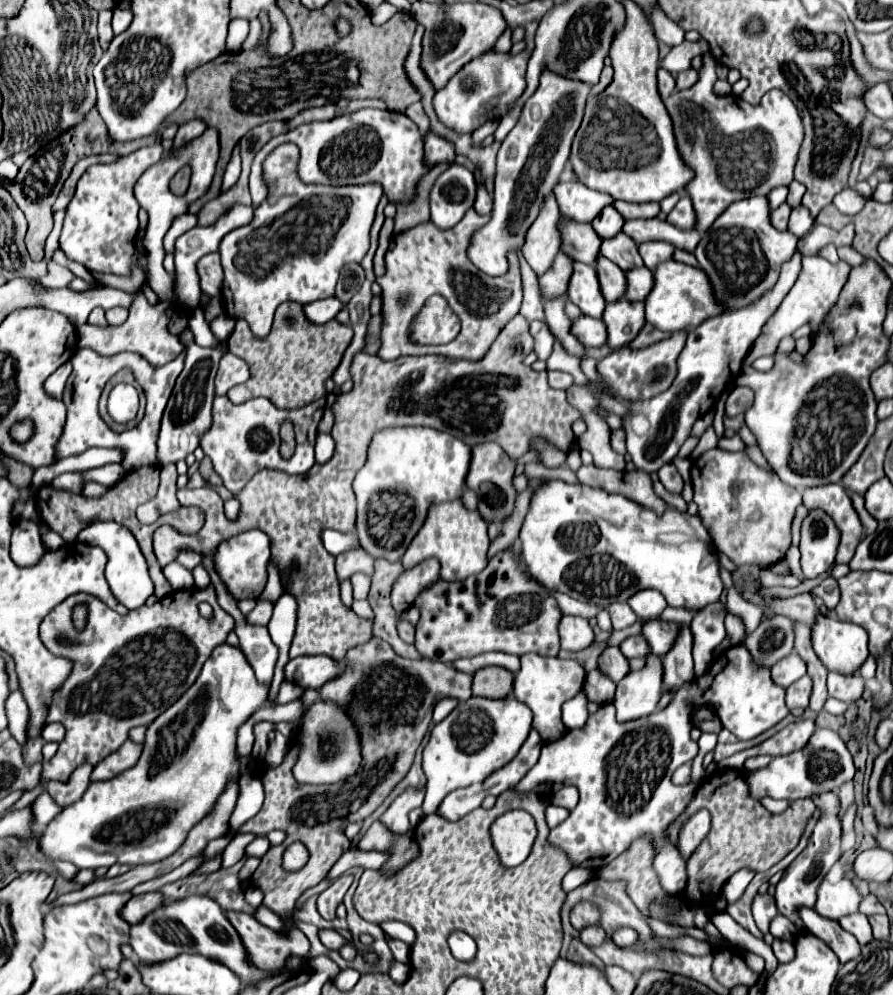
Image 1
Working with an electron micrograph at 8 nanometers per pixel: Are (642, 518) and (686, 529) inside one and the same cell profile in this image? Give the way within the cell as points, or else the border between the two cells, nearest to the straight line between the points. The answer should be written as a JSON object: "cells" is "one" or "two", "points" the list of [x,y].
{"cells":"one","points":[[662,529]]}

